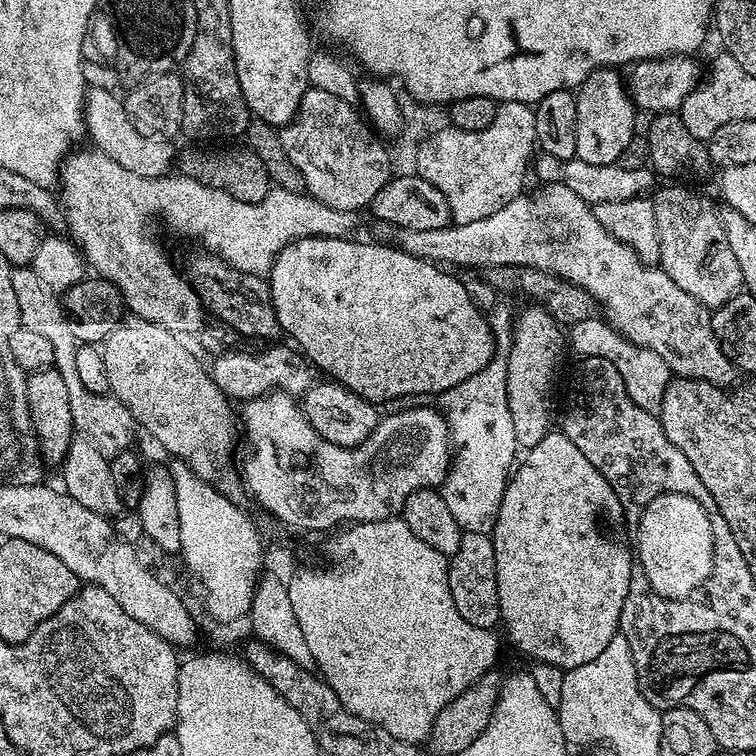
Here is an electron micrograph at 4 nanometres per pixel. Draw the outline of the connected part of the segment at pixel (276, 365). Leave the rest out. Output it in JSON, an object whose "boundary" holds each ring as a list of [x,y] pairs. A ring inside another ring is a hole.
{"boundary":[[[276,346],[265,347],[268,348],[265,352],[221,352],[213,359],[216,361],[210,364],[210,371],[214,382],[224,391],[225,396],[236,402],[247,402],[275,391],[284,392],[293,398],[303,397],[314,383],[313,365],[295,347],[272,347]]]}

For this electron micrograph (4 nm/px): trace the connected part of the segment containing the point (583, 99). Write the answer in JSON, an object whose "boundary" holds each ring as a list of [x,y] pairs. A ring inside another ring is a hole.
{"boundary":[[[599,68],[580,83],[578,107],[580,109],[580,146],[578,159],[595,164],[615,164],[622,150],[637,135],[637,109],[628,98],[628,89],[623,75],[616,68]]]}

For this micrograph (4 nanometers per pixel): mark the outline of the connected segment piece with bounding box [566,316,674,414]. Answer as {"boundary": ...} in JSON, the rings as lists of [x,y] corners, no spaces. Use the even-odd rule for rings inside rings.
{"boundary":[[[587,316],[582,322],[571,325],[567,329],[566,340],[571,351],[573,348],[577,352],[577,357],[601,356],[606,358],[606,362],[614,362],[618,374],[622,374],[622,382],[632,401],[642,406],[642,410],[653,414],[659,413],[662,394],[666,392],[666,386],[674,374],[668,369],[666,362],[662,362],[662,358],[654,354],[654,350],[646,350],[639,348],[637,344],[631,344],[620,333],[609,327],[603,319],[596,316]]]}

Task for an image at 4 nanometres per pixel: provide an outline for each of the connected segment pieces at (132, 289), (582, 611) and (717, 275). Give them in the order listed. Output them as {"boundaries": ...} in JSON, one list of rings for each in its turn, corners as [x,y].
{"boundaries":[[[[95,146],[87,147],[73,151],[63,161],[60,169],[58,199],[64,213],[64,224],[73,232],[71,235],[91,271],[93,268],[96,271],[93,273],[99,279],[108,280],[120,288],[125,309],[131,315],[133,312],[137,321],[145,320],[177,334],[199,333],[206,323],[206,309],[200,295],[192,289],[181,269],[179,272],[172,265],[171,258],[156,241],[156,236],[148,225],[152,216],[161,216],[178,235],[185,236],[188,240],[201,240],[207,251],[221,256],[230,267],[238,269],[239,272],[263,277],[271,273],[277,254],[292,241],[300,240],[303,236],[321,234],[344,238],[352,234],[362,218],[360,212],[334,210],[321,200],[315,200],[307,191],[291,192],[274,186],[268,191],[266,198],[262,198],[262,202],[238,202],[238,198],[230,198],[230,194],[222,190],[214,190],[202,182],[194,182],[194,178],[179,174],[142,178],[142,174],[130,174],[126,166],[118,166],[114,158],[98,151]]],[[[563,430],[548,432],[546,438],[542,438],[542,442],[538,442],[538,446],[527,449],[519,463],[515,465],[514,471],[509,475],[508,485],[502,494],[502,502],[498,506],[496,525],[492,527],[490,535],[496,559],[502,628],[508,631],[513,646],[518,651],[525,652],[530,659],[541,660],[544,664],[553,664],[554,667],[560,668],[559,670],[582,666],[582,662],[591,662],[610,643],[610,638],[618,635],[622,602],[626,602],[627,590],[630,589],[632,553],[626,547],[623,539],[621,539],[622,541],[615,540],[614,537],[607,536],[600,529],[600,519],[603,516],[609,516],[610,519],[619,521],[622,516],[619,500],[615,496],[610,482],[606,482],[602,473],[594,466],[590,466],[586,454],[582,454],[582,450],[578,450],[578,446],[574,446],[574,442],[570,442],[570,438],[566,438]]],[[[680,182],[669,183],[669,188],[664,188],[654,196],[656,206],[656,221],[658,222],[658,242],[660,243],[659,267],[670,278],[674,278],[677,286],[682,286],[690,298],[694,298],[706,309],[714,310],[722,306],[744,288],[742,270],[738,270],[738,262],[730,250],[730,242],[726,242],[726,230],[720,221],[718,208],[715,208],[704,196],[691,192]]]]}

